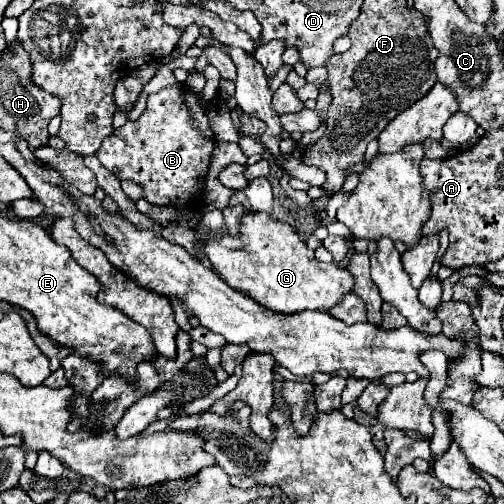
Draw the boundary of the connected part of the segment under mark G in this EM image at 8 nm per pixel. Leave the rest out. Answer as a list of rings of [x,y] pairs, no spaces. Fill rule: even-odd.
[[[246,213],[240,219],[240,235],[230,237],[228,233],[216,233],[216,239],[204,243],[204,253],[210,257],[214,271],[234,289],[240,289],[252,297],[258,305],[292,315],[300,311],[326,311],[338,305],[346,293],[352,291],[354,277],[346,267],[334,263],[320,263],[314,251],[300,241],[296,231],[270,219],[266,213]]]

